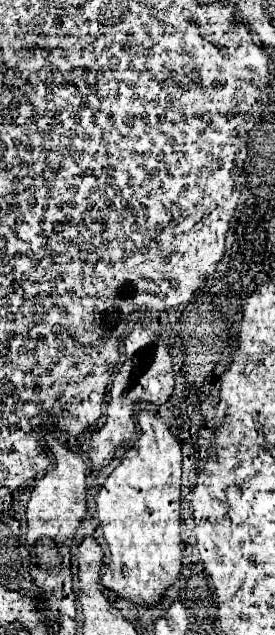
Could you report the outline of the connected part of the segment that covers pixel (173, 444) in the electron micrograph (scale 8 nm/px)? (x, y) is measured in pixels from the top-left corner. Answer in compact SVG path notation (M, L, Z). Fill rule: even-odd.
M139 410L137 422L141 428L137 444L123 452L119 464L107 476L95 500L97 520L101 522L103 536L109 548L109 558L107 558L107 564L103 566L101 582L105 588L113 590L115 594L123 598L155 604L163 596L163 592L173 584L173 580L179 576L179 570L181 570L181 546L179 546L181 542L179 540L179 534L181 534L181 508L179 508L181 504L179 500L181 446L155 412Z

